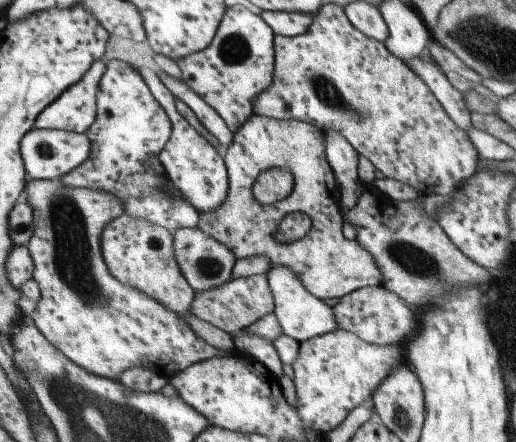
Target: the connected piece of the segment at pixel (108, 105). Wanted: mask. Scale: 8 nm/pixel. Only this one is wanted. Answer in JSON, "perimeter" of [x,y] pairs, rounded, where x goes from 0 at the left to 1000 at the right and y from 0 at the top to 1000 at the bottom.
{"perimeter":[[[207,140],[188,210],[188,274],[165,299],[178,321],[174,360],[116,405],[132,423],[169,423],[219,437],[238,455],[242,482],[322,514],[335,529],[349,518],[384,518],[384,477],[341,430],[326,400],[312,351],[333,308],[333,276],[312,231],[258,143]]]}

